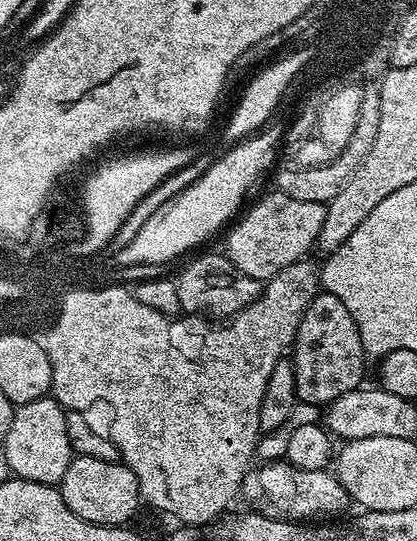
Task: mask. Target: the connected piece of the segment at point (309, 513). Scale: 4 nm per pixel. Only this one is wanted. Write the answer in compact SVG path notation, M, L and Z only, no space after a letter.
M281 459L249 469L242 481L240 496L254 512L269 518L298 521L332 518L329 516L341 512L351 501L338 477L330 470L301 471Z

